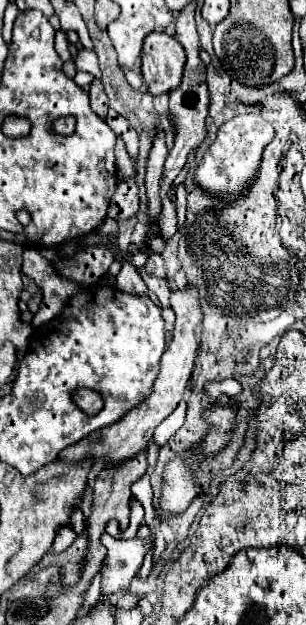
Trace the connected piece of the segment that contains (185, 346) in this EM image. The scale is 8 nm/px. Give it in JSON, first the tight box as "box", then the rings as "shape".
{"box":[60,285,202,465],"shape":[[[186,285],[184,289],[174,291],[170,295],[170,307],[176,313],[176,325],[174,325],[172,341],[168,343],[168,347],[164,351],[164,357],[160,359],[160,371],[158,371],[158,377],[156,377],[156,381],[152,385],[150,397],[146,397],[140,405],[130,409],[114,425],[108,425],[104,429],[92,431],[88,437],[78,441],[76,445],[66,447],[60,453],[62,461],[84,461],[88,457],[94,457],[96,461],[102,461],[104,465],[118,465],[118,463],[122,463],[126,459],[132,459],[140,449],[144,449],[148,445],[148,441],[152,441],[154,429],[176,409],[176,405],[184,397],[186,383],[192,377],[192,367],[194,367],[194,359],[196,359],[196,353],[198,353],[196,327],[202,321],[198,289],[194,285]]]}

